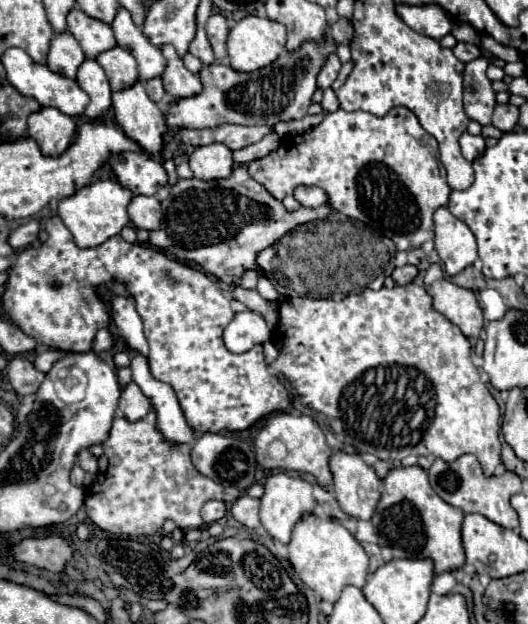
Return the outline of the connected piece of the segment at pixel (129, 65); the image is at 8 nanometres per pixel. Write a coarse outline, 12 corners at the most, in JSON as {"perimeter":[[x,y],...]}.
{"perimeter":[[121,47],[105,51],[97,63],[113,91],[139,79],[135,57]]}

